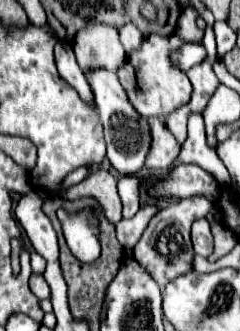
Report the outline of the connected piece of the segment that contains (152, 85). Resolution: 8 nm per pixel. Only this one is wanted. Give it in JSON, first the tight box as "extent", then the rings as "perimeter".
{"extent":[119,34,193,118],"perimeter":[[[147,34],[143,36],[143,42],[137,50],[133,50],[131,54],[125,56],[123,64],[119,66],[119,82],[123,86],[123,90],[129,96],[129,102],[133,104],[133,108],[143,116],[143,118],[167,118],[169,114],[173,114],[177,108],[185,106],[191,100],[193,94],[193,86],[187,78],[187,74],[179,72],[177,68],[173,68],[173,64],[169,64],[169,52],[179,48],[183,44],[183,40],[177,40],[177,36],[169,36],[169,38],[161,38],[157,34]]]}

